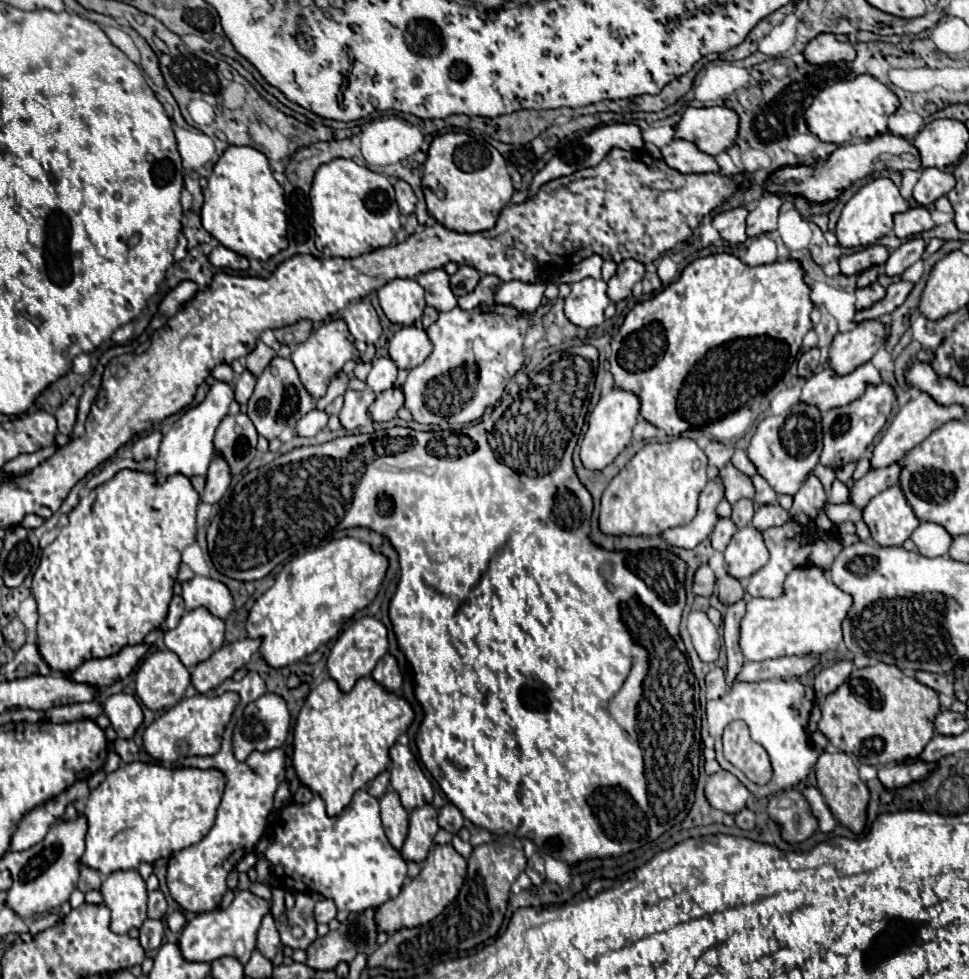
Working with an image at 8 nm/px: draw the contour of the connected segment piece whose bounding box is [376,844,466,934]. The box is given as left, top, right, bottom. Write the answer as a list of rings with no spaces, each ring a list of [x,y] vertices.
[[[436,844],[434,850],[428,854],[428,858],[422,862],[420,874],[410,882],[406,882],[396,898],[388,900],[378,908],[376,912],[378,930],[394,934],[400,928],[414,928],[434,920],[456,898],[458,890],[464,884],[464,878],[466,878],[466,860],[452,848],[452,844],[444,844],[444,846]]]

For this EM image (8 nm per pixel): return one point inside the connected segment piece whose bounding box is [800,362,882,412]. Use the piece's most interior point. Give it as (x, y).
(825, 389)

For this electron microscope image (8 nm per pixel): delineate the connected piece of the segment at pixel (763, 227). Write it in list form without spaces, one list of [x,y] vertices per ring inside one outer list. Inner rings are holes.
[[[764,196],[764,198],[760,198],[756,208],[748,212],[746,234],[748,236],[760,236],[760,234],[776,230],[780,204],[782,202],[780,202],[778,196]]]

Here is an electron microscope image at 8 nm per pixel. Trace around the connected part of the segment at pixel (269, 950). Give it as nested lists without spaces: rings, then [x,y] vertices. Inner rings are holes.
[[[266,914],[262,920],[262,926],[258,930],[258,950],[262,952],[264,958],[272,960],[280,948],[282,948],[282,942],[280,942],[276,924],[272,920],[272,914]]]

